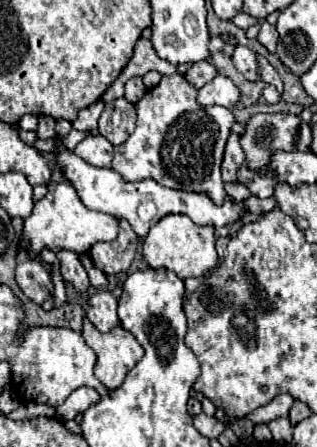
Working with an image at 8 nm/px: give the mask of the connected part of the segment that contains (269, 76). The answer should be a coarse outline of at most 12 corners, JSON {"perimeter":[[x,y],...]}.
{"perimeter":[[257,54],[261,80],[283,92],[283,82],[265,56]]}

